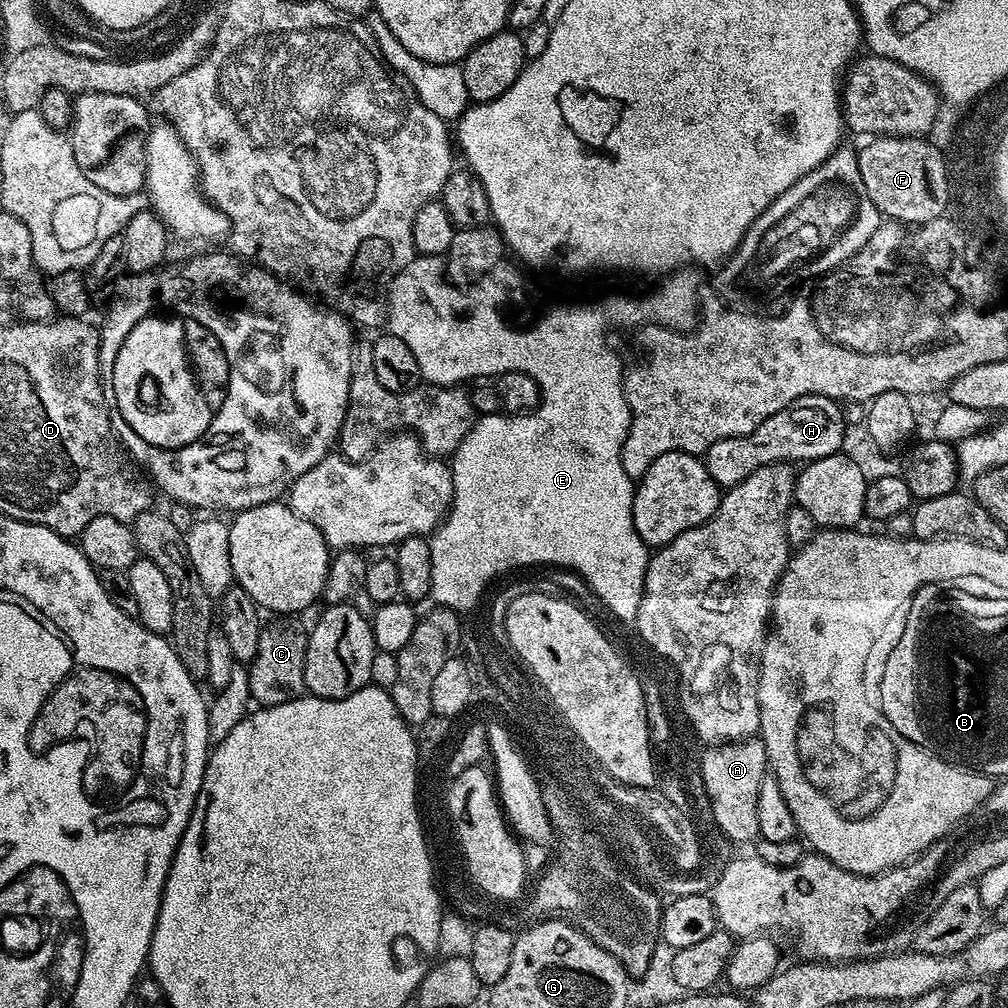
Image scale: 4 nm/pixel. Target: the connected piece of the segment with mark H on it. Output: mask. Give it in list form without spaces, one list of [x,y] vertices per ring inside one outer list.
[[[803,396],[790,406],[778,410],[762,426],[758,426],[750,434],[722,438],[714,442],[706,453],[708,473],[721,489],[727,490],[742,482],[754,470],[764,464],[781,462],[807,462],[837,455],[843,446],[846,417],[839,403],[828,396]]]

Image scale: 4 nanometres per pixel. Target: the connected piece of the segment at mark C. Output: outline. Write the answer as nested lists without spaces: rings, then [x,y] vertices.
[[[272,618],[258,636],[257,656],[247,665],[249,694],[257,705],[269,708],[298,700],[306,692],[306,650],[309,629],[300,618]]]

